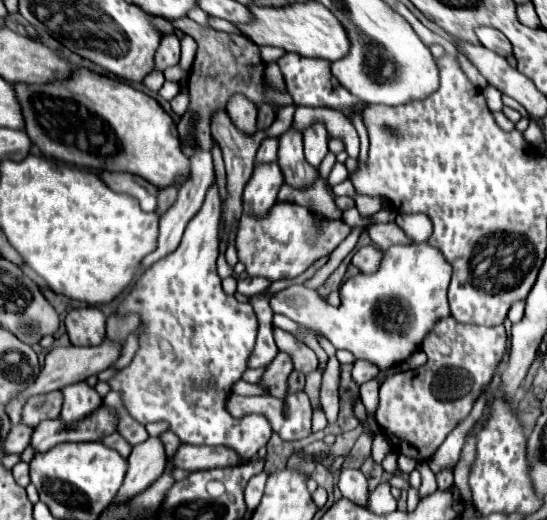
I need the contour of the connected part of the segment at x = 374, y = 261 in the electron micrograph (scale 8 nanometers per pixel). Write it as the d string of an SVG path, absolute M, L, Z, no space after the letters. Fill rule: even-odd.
M364 246L364 248L360 248L354 254L352 264L360 272L376 272L376 268L380 266L380 256L382 256L382 250L380 248L376 248L376 246Z

